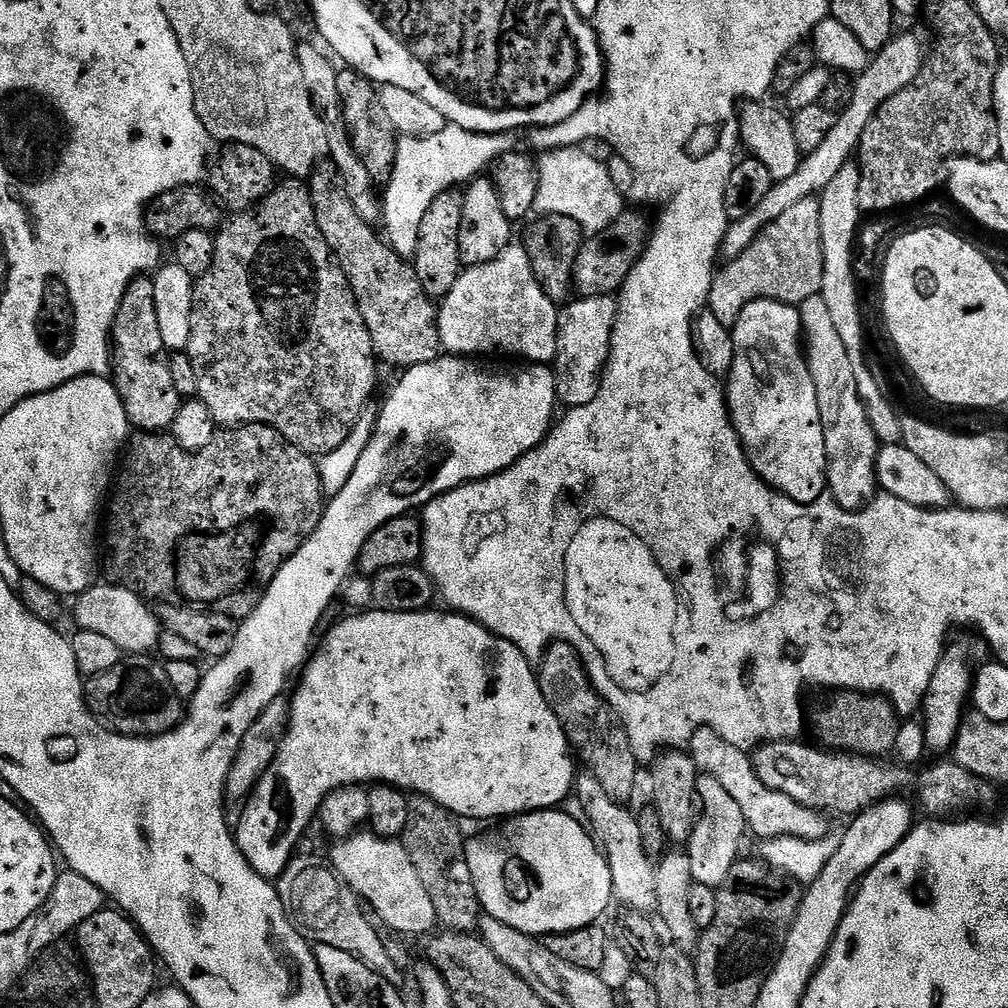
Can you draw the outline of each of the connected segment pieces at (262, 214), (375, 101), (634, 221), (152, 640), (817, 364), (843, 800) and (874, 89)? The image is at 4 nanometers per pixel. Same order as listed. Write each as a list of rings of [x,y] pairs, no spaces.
[[[281,179],[261,200],[237,212],[240,213],[233,220],[225,219],[215,233],[214,262],[207,274],[195,281],[192,290],[190,342],[186,351],[192,360],[194,374],[198,378],[196,396],[206,406],[206,410],[210,410],[217,425],[238,428],[241,424],[265,424],[278,430],[282,438],[286,438],[291,444],[298,446],[298,450],[308,453],[309,456],[313,458],[325,456],[338,450],[338,446],[342,446],[342,442],[350,438],[360,413],[369,407],[371,400],[368,399],[376,388],[378,357],[376,347],[370,338],[370,330],[358,310],[346,274],[333,256],[326,238],[322,238],[322,230],[318,230],[308,185],[303,179]]]
[[[341,67],[337,71],[338,94],[342,113],[342,128],[348,141],[352,143],[354,154],[358,154],[360,164],[374,178],[387,177],[392,171],[392,161],[396,158],[398,133],[382,106],[382,98],[372,81],[365,80],[355,68]]]
[[[625,210],[606,230],[589,235],[578,250],[578,258],[572,271],[572,287],[577,297],[611,296],[615,297],[624,287],[630,270],[640,260],[648,245],[650,220],[640,212]]]
[[[96,582],[75,597],[74,604],[77,624],[75,627],[86,632],[102,634],[102,638],[110,638],[110,642],[114,642],[114,646],[118,646],[121,653],[148,654],[157,647],[162,625],[157,620],[155,611],[135,592],[119,588],[116,584]]]
[[[824,297],[806,298],[798,305],[800,326],[806,337],[806,355],[810,378],[814,378],[814,390],[818,394],[818,410],[822,430],[826,438],[828,455],[827,491],[847,512],[859,512],[866,504],[872,503],[878,492],[876,482],[876,456],[882,447],[876,438],[872,420],[858,394],[854,382],[854,366],[850,366],[850,354],[830,318]]]
[[[796,740],[757,743],[750,752],[754,774],[758,774],[770,790],[778,790],[778,794],[786,794],[786,798],[794,798],[794,802],[824,814],[837,812],[845,818],[858,816],[881,800],[903,793],[900,791],[912,780],[907,767],[896,762],[887,764],[889,761],[884,758],[854,756],[851,752],[821,750],[800,743]]]
[[[904,32],[901,36],[900,33],[893,35],[892,41],[881,52],[875,53],[871,57],[867,70],[855,77],[856,84],[854,83],[850,106],[835,117],[826,142],[822,142],[822,146],[818,146],[818,150],[807,153],[801,159],[798,170],[794,170],[794,174],[790,174],[790,178],[775,181],[772,189],[766,194],[766,198],[762,198],[762,202],[758,202],[758,206],[754,210],[750,210],[750,214],[746,214],[746,218],[729,223],[728,233],[724,236],[724,243],[722,245],[722,256],[725,261],[736,260],[740,257],[742,250],[746,250],[751,246],[754,238],[758,238],[760,231],[771,220],[778,219],[779,215],[782,214],[782,210],[790,210],[790,206],[794,206],[794,202],[815,197],[817,194],[823,192],[826,186],[830,186],[830,182],[834,182],[834,178],[838,176],[838,170],[842,170],[857,155],[862,134],[866,130],[866,126],[870,126],[870,122],[876,117],[876,111],[894,94],[906,90],[906,86],[910,86],[914,82],[914,78],[918,78],[918,74],[924,69],[924,61],[927,60],[929,51],[929,33],[927,36],[924,32]]]

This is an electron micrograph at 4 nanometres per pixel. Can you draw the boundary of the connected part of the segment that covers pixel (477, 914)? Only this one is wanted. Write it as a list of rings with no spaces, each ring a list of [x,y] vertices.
[[[413,795],[408,806],[410,811],[402,843],[406,854],[410,854],[410,862],[414,862],[414,870],[418,870],[418,878],[422,878],[422,886],[426,886],[426,894],[430,894],[430,902],[434,902],[437,921],[441,925],[444,924],[445,929],[454,932],[475,933],[480,926],[482,909],[480,899],[476,897],[474,890],[474,878],[470,878],[470,866],[466,862],[466,836],[460,833],[461,821],[442,806],[438,806],[438,802],[425,796]]]

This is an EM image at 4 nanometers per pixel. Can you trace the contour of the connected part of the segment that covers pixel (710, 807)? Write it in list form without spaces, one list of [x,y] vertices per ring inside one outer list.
[[[698,775],[698,794],[702,811],[692,837],[688,840],[686,851],[690,858],[693,881],[717,889],[741,855],[740,843],[743,842],[744,836],[746,837],[746,825],[738,802],[730,798],[728,791],[716,779]]]

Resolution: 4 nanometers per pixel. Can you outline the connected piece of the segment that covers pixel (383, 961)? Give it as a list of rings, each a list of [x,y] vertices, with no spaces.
[[[297,855],[286,866],[286,870],[278,878],[278,891],[282,898],[282,906],[300,935],[313,945],[325,944],[338,950],[346,950],[354,958],[358,958],[370,970],[374,970],[383,980],[399,985],[401,969],[390,962],[386,949],[374,934],[374,928],[366,920],[365,914],[359,909],[360,897],[352,891],[331,863],[320,861],[319,855]]]

